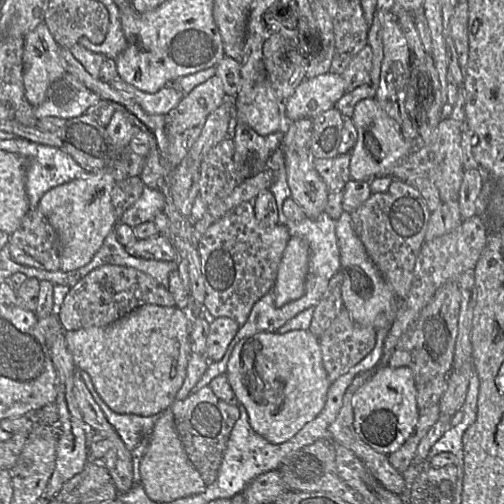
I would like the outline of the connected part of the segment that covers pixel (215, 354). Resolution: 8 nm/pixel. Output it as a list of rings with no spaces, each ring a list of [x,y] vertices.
[[[227,317],[211,320],[205,356],[211,361],[222,360],[239,328],[236,321]]]

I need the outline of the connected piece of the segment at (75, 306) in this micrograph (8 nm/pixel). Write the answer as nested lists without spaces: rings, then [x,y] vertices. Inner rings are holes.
[[[113,264],[103,265],[70,287],[57,314],[64,330],[106,327],[144,305],[176,307],[171,292],[152,276],[135,268]]]

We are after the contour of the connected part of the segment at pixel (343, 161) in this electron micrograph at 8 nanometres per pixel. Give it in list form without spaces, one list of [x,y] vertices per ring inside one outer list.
[[[349,154],[332,159],[315,159],[314,166],[330,193],[342,193],[351,182],[356,182],[351,178]]]

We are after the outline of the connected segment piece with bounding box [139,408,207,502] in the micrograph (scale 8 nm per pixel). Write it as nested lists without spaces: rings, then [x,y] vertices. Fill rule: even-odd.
[[[170,408],[160,413],[155,422],[148,449],[139,466],[139,483],[148,498],[154,502],[171,502],[179,498],[200,494],[207,487],[184,450]]]

